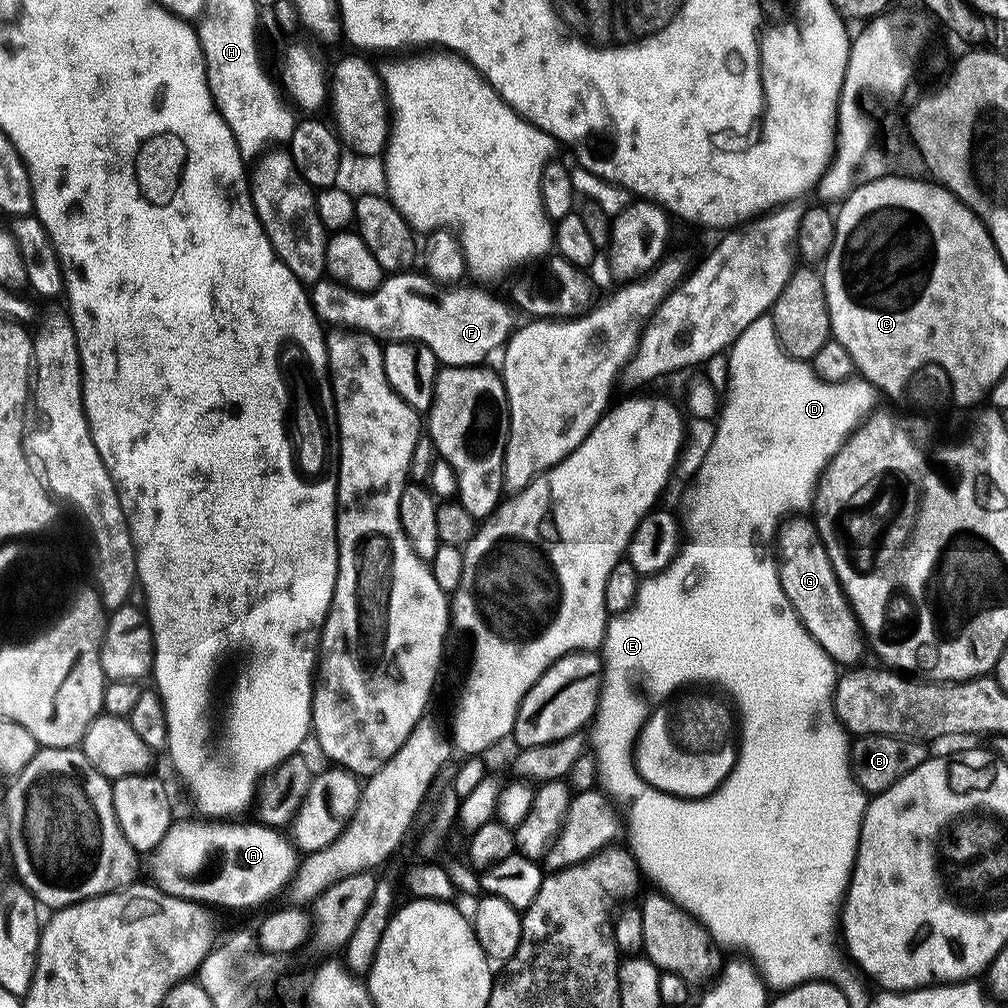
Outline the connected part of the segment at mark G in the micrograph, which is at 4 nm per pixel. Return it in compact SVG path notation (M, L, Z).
M804 514L785 519L774 541L774 548L778 553L780 585L790 606L804 624L804 629L820 643L822 650L826 650L828 657L836 661L837 665L859 665L856 663L863 658L864 648L866 652L866 637L860 630L852 604L834 574L830 554L826 554L826 546L820 540L815 523Z

